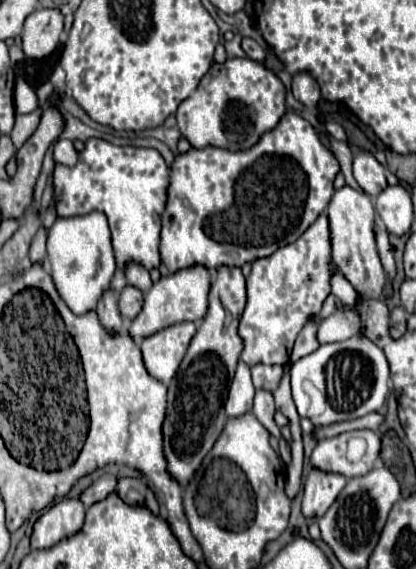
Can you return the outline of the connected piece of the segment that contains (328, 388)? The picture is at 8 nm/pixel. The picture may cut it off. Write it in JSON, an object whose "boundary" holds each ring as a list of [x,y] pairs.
{"boundary":[[[361,333],[355,335],[355,337],[349,337],[345,341],[339,341],[339,343],[321,345],[313,353],[309,353],[309,355],[301,357],[299,361],[291,363],[289,375],[291,375],[293,401],[299,409],[299,415],[311,419],[311,423],[315,427],[341,423],[341,421],[351,421],[351,419],[363,417],[367,413],[379,411],[381,405],[387,399],[387,393],[389,393],[389,363],[387,363],[387,357],[373,341],[369,341]]]}

